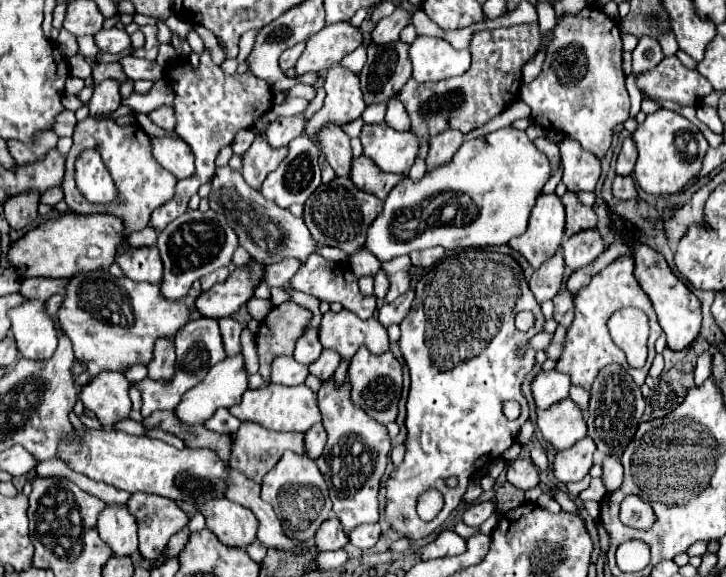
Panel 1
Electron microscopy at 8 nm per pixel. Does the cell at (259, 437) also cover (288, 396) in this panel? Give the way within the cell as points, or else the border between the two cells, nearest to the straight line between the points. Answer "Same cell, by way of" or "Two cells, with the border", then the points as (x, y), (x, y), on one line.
Two cells, with the border (241, 423), (252, 422), (253, 424), (261, 425), (262, 427), (265, 427), (266, 429), (272, 431), (302, 432), (305, 434)

